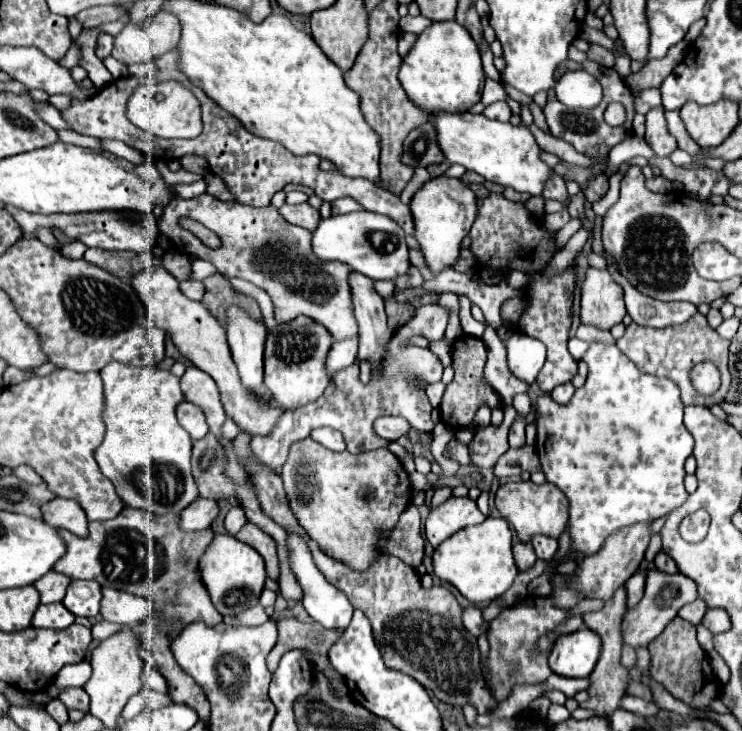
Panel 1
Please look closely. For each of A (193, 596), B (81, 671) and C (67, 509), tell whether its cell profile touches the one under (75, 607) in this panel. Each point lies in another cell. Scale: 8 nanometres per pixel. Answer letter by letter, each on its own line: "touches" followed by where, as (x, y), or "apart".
A: touches (89, 579)
B: apart
C: apart

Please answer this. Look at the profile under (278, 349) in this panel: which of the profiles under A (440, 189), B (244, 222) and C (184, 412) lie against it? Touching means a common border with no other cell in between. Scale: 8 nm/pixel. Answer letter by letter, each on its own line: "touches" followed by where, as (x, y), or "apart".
A: apart
B: touches (312, 321)
C: apart

